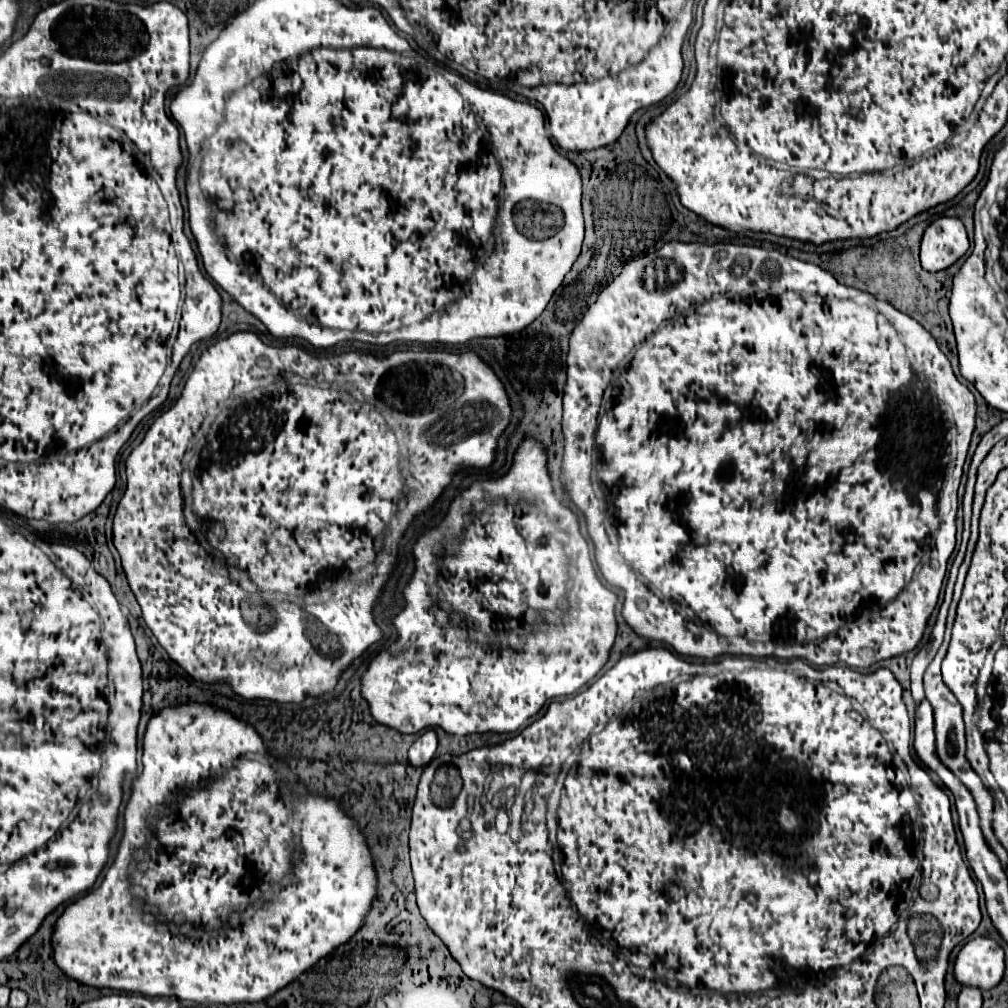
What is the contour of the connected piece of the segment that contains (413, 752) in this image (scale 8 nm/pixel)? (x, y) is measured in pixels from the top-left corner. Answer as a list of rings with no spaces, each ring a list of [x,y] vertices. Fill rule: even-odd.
[[[432,730],[424,732],[424,734],[410,746],[410,750],[408,750],[408,762],[410,762],[410,766],[414,766],[414,768],[426,766],[426,764],[434,758],[436,746],[438,746],[436,734],[434,734]]]

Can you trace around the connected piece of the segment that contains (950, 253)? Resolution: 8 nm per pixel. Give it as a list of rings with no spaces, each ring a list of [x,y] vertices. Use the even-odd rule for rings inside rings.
[[[938,218],[932,222],[922,238],[920,262],[928,272],[942,272],[950,268],[970,248],[966,228],[958,218]]]

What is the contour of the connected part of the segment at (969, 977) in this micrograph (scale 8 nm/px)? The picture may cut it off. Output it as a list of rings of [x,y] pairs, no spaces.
[[[974,938],[962,946],[954,974],[964,986],[990,990],[1004,976],[1004,950],[990,938]]]

